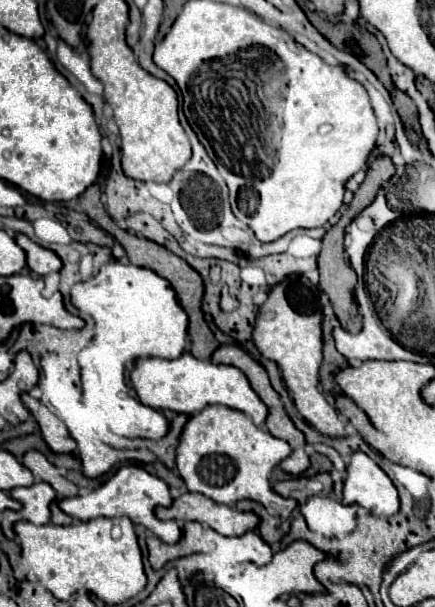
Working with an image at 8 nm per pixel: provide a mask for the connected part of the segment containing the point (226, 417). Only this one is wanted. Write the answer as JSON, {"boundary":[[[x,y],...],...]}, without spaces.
{"boundary":[[[210,405],[190,417],[176,449],[176,467],[190,493],[202,493],[208,499],[232,505],[240,499],[252,499],[266,507],[274,517],[288,519],[296,507],[294,499],[284,499],[272,491],[272,469],[292,453],[292,447],[256,427],[248,415],[222,405]]]}

